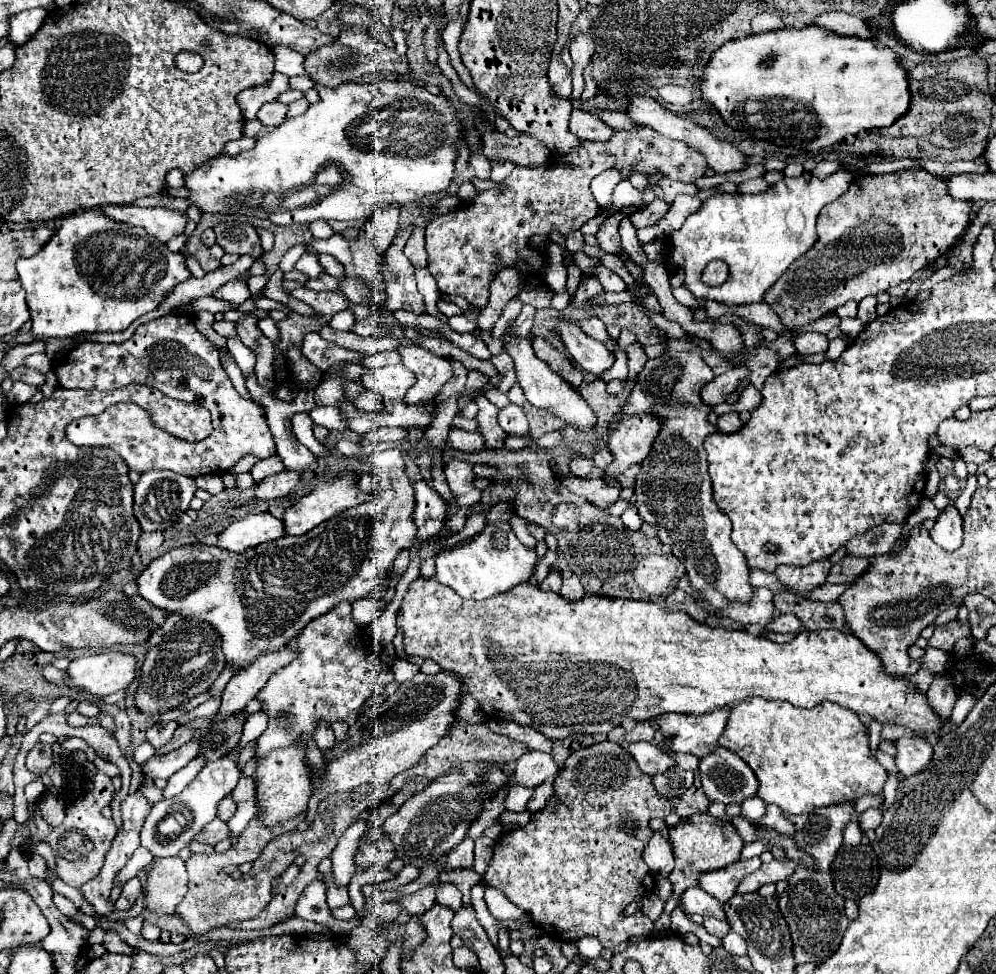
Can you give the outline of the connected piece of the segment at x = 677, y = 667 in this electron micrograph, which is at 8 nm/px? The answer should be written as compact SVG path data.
M415 579L405 595L405 601L399 609L397 615L397 629L403 631L403 643L405 643L405 653L407 655L415 655L421 659L433 659L435 663L439 663L441 671L447 673L459 673L459 677L463 679L463 683L467 685L469 693L479 701L481 709L485 711L487 717L493 719L505 719L505 721L515 721L517 725L523 727L533 727L535 731L543 733L547 739L557 741L557 739L565 739L571 733L609 733L613 727L617 727L617 715L619 717L629 717L633 721L653 721L655 717L663 715L663 713L685 713L685 715L701 715L701 713L709 713L715 709L723 709L725 705L729 705L731 701L739 701L745 697L761 697L761 699L781 699L781 701L789 701L795 707L815 707L821 701L833 701L845 709L855 711L857 715L871 715L881 723L899 723L905 727L915 729L915 733L919 737L923 737L923 733L941 733L941 719L931 711L927 697L921 695L917 691L915 685L911 685L905 677L891 677L885 675L881 671L881 661L879 657L869 651L861 641L857 641L857 637L853 637L853 633L845 633L839 629L827 629L827 631L803 631L799 633L791 643L773 643L769 639L757 637L753 633L747 631L727 631L721 627L709 627L705 623L697 623L695 619L691 619L685 611L679 609L667 609L661 607L655 601L631 601L631 599L613 599L613 597L603 597L603 595L593 595L593 593L585 593L579 601L565 601L561 595L553 593L553 591L545 591L541 589L537 583L521 583L513 589L509 589L509 593L499 593L497 597L485 599L485 601L469 601L459 597L457 593L453 593L453 589L437 583L437 581L425 581L425 579Z

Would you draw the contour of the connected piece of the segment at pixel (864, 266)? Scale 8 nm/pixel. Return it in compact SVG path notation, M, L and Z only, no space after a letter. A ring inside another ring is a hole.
M921 167L891 175L859 175L837 201L825 205L817 219L817 243L805 255L793 261L781 279L765 291L763 303L767 303L779 315L785 331L795 333L803 325L821 319L847 301L861 301L869 295L889 291L901 281L909 281L917 271L925 269L937 257L941 257L941 253L953 247L971 221L969 209L969 201L949 197L949 193L943 191L943 181Z

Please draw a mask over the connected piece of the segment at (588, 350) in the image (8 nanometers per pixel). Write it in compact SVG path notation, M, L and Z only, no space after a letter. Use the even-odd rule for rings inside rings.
M563 319L559 323L559 331L561 331L561 341L565 343L567 351L581 369L601 375L603 371L611 369L611 365L615 363L615 355L609 353L609 349L601 341L587 337L577 327L575 321Z

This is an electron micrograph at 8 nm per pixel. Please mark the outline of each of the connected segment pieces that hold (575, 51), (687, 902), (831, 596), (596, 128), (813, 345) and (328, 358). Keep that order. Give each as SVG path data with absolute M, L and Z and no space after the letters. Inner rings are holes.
M589 33L575 35L571 39L571 43L569 43L569 53L571 53L571 59L573 59L573 69L571 69L571 75L573 75L573 93L571 93L571 99L579 99L581 93L583 93L583 87L585 87L583 69L589 63L591 55L595 53L595 41L593 41L593 37L589 37Z
M689 887L683 893L683 909L687 913L699 913L703 917L715 917L715 919L727 919L721 901L717 901L713 895L705 893L701 887Z
M847 583L845 585L823 585L823 587L817 587L805 595L809 595L811 601L837 601L847 589Z
M573 109L571 121L569 121L569 131L581 139L591 139L591 141L605 141L611 137L611 127L607 127L601 119L591 115L589 111L583 109Z
M801 333L801 335L795 335L795 349L801 355L825 353L827 337L823 333Z
M311 333L309 337L305 335L303 339L303 355L319 367L319 371L327 371L329 367L337 365L337 363L345 363L345 361L363 361L365 353L357 353L357 351L349 351L343 349L335 343L327 343L323 337L319 337L317 333Z

